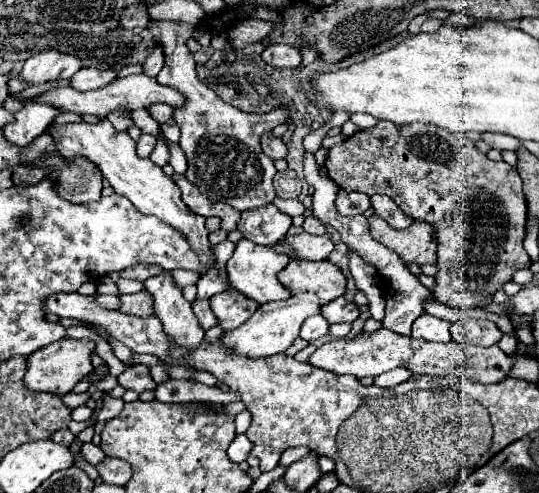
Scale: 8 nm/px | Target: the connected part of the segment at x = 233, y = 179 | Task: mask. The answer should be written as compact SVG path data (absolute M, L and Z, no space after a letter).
M150 19L146 27L162 47L166 59L156 81L178 89L186 97L186 103L174 111L174 121L178 123L182 133L178 143L188 159L186 179L194 183L208 199L226 203L238 211L270 205L276 197L272 187L276 167L272 159L262 153L260 137L264 131L270 131L276 125L284 123L288 111L280 107L270 113L244 113L224 103L196 75L196 61L186 47L186 39L192 37L192 25L182 21Z

